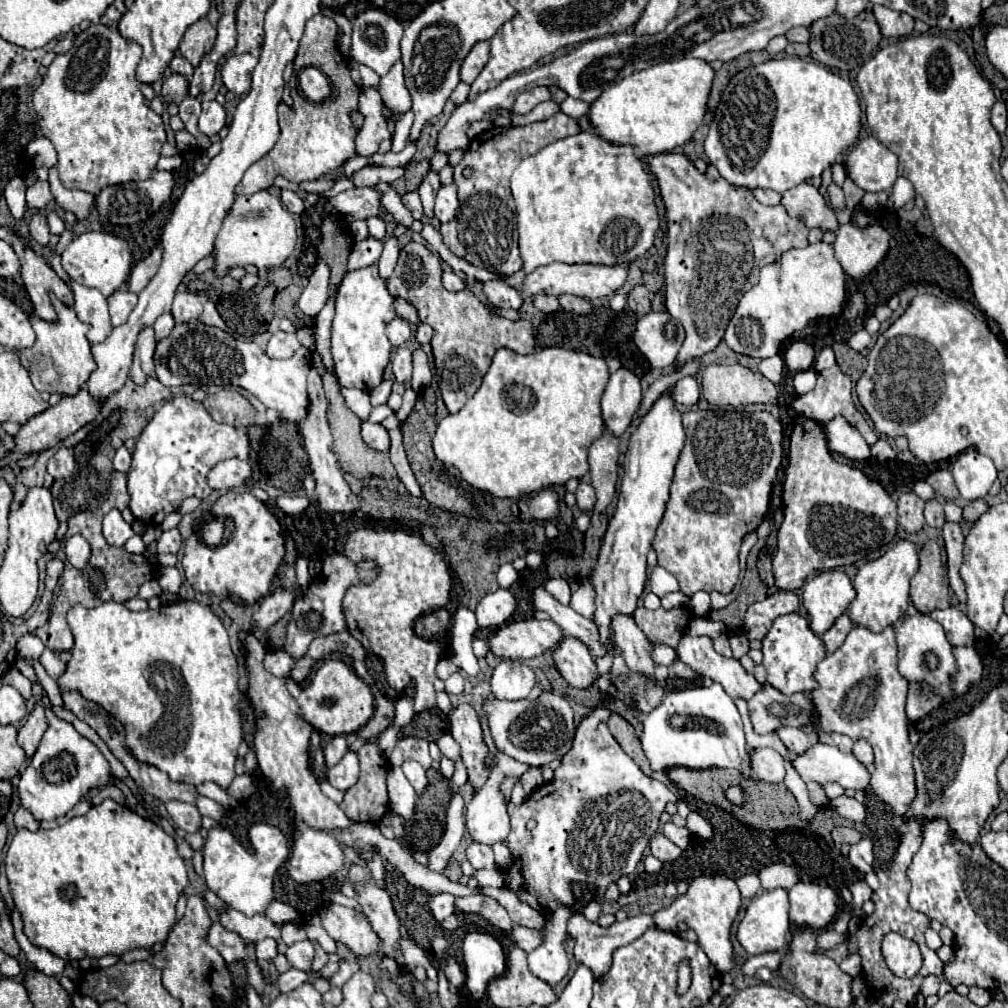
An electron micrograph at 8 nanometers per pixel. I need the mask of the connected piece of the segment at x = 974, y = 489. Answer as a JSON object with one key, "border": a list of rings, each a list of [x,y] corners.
{"border":[[[967,450],[959,454],[951,466],[957,490],[965,500],[979,500],[987,496],[991,484],[997,480],[997,470],[991,458],[979,454],[977,450]]]}

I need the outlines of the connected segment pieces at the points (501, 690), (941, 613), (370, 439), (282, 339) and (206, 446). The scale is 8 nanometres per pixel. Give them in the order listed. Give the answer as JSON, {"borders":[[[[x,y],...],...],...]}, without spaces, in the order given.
{"borders":[[[[501,660],[491,672],[491,690],[497,700],[523,700],[535,686],[535,674],[527,664]]],[[[951,606],[945,610],[933,610],[929,616],[945,628],[947,640],[953,646],[973,646],[973,642],[975,642],[973,622],[967,618],[965,612]]],[[[361,422],[361,436],[369,448],[379,452],[389,452],[389,434],[381,424]]],[[[275,332],[269,340],[269,348],[267,348],[267,356],[269,358],[291,358],[297,352],[297,336],[295,334],[287,334],[287,332]]],[[[175,396],[173,400],[167,400],[151,418],[151,422],[145,426],[143,434],[139,436],[135,450],[133,450],[133,464],[129,470],[129,480],[127,480],[127,490],[131,496],[129,510],[133,516],[145,524],[145,526],[155,526],[161,524],[163,518],[171,512],[177,512],[181,502],[189,496],[199,496],[205,498],[213,490],[207,484],[207,474],[209,470],[227,458],[239,458],[239,460],[249,460],[251,444],[247,438],[245,430],[237,430],[229,424],[219,424],[211,418],[211,414],[205,410],[201,402],[195,402],[191,396]]]]}

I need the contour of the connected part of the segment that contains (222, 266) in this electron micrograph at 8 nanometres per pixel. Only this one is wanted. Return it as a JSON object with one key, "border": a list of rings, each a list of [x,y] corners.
{"border":[[[261,190],[251,196],[235,196],[235,202],[231,204],[215,238],[215,248],[211,252],[213,272],[223,278],[227,276],[229,268],[245,268],[251,264],[255,264],[259,270],[279,268],[293,252],[295,242],[297,234],[293,214],[283,208],[277,196],[267,190]]]}

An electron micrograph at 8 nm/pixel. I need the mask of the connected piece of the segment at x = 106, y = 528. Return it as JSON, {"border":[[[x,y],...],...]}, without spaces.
{"border":[[[111,510],[109,514],[105,514],[103,518],[103,536],[107,540],[109,546],[125,546],[125,542],[135,536],[135,532],[131,530],[131,526],[123,520],[119,510]]]}

